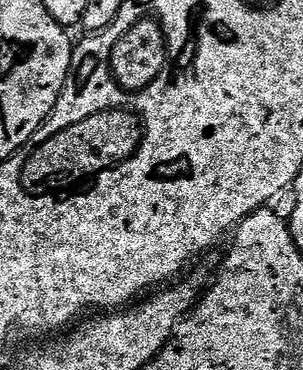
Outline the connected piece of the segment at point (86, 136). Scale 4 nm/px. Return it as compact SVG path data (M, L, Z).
M113 107L105 111L99 112L90 117L86 117L80 123L74 123L56 133L54 137L50 137L49 141L44 141L37 144L25 156L23 170L20 173L20 183L28 195L44 194L46 192L53 192L59 190L62 183L75 184L83 179L93 178L100 173L111 170L120 163L124 163L137 151L140 142L143 139L143 125L140 117L135 112L128 112L120 110L120 107Z

